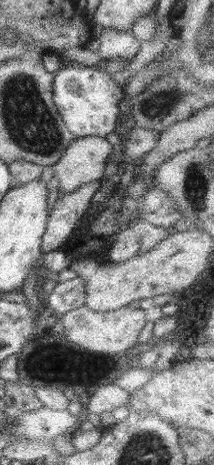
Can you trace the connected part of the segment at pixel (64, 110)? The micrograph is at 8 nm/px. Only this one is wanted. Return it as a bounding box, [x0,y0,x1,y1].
[53,65,123,138]

